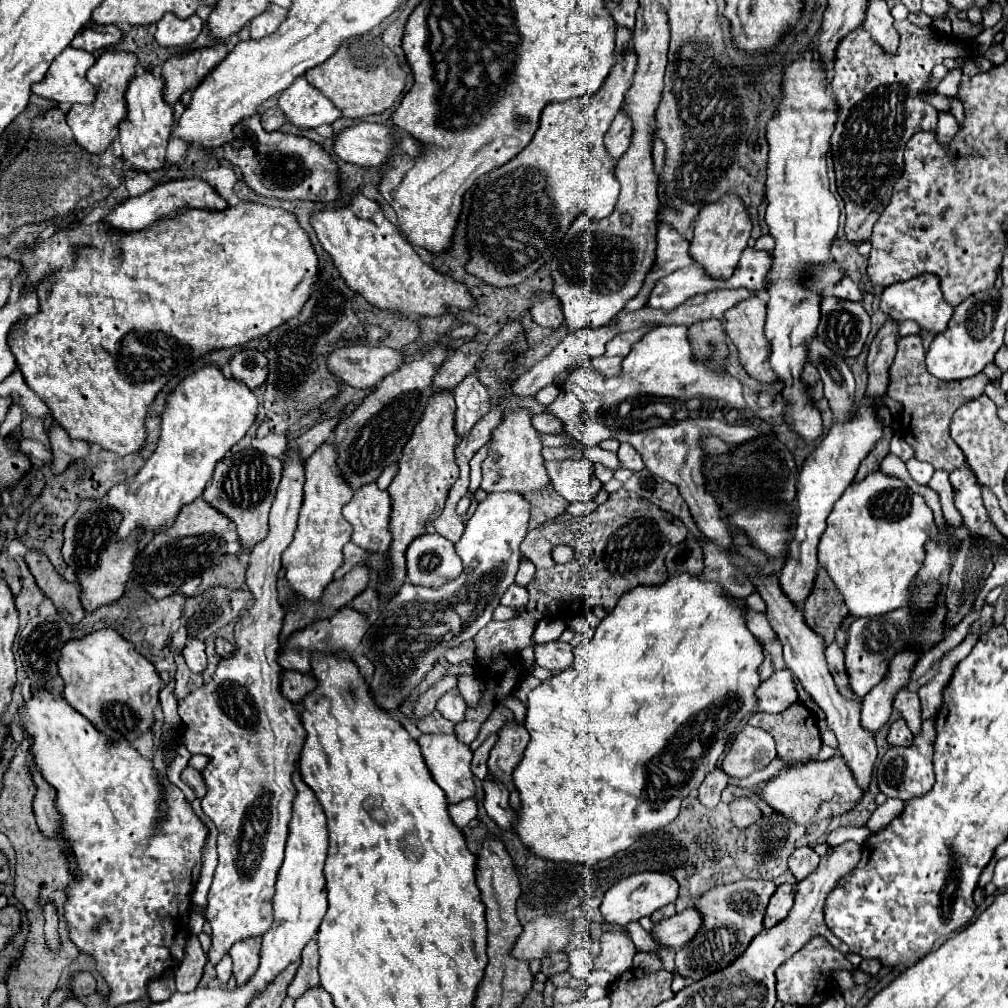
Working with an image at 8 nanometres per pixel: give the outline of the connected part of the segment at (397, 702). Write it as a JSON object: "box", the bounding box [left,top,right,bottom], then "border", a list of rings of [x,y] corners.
{"box":[363,492,529,714],"border":[[[513,492],[489,494],[467,520],[465,532],[455,544],[463,572],[437,588],[405,582],[399,592],[383,604],[381,614],[363,638],[363,652],[375,666],[369,692],[381,710],[389,714],[401,710],[411,690],[423,682],[449,648],[471,640],[491,622],[503,592],[515,582],[521,558],[519,546],[527,534],[527,522],[529,502],[523,496]]]}

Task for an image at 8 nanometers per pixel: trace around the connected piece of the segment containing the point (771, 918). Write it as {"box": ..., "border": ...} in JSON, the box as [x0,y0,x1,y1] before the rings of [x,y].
{"box":[763,884,793,928],"border":[[[783,884],[775,890],[775,894],[769,900],[765,920],[763,920],[763,928],[773,928],[777,922],[785,920],[791,906],[793,906],[793,886]]]}

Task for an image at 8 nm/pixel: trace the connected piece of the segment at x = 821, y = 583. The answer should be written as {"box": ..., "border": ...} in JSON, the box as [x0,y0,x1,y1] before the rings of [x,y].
{"box":[803,566,849,644],"border":[[[821,566],[817,568],[813,590],[803,602],[803,614],[805,614],[807,624],[815,628],[825,638],[827,644],[833,642],[839,620],[843,620],[849,614],[843,604],[841,592],[835,588],[825,568]]]}

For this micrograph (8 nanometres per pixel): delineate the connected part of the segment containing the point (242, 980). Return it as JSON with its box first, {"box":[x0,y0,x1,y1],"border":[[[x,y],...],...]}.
{"box":[231,940,261,986],"border":[[[241,940],[231,948],[233,958],[233,976],[237,986],[245,986],[259,968],[261,962],[261,940]]]}

